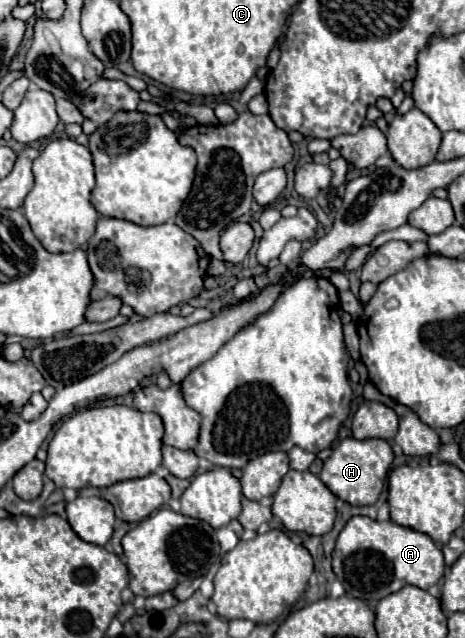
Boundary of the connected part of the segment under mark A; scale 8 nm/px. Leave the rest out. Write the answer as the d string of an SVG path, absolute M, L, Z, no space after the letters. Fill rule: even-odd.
M353 516L337 536L331 554L331 568L349 596L359 600L381 600L407 584L431 588L445 572L441 548L423 532L399 526L395 522L379 522L367 516Z

